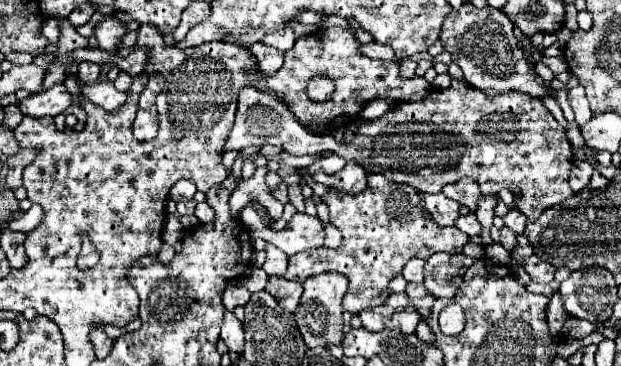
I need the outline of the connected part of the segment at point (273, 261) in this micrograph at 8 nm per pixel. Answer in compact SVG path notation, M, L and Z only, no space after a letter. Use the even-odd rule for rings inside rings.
M272 244L266 246L266 254L268 254L268 260L262 264L262 270L266 274L274 274L274 276L280 276L282 270L286 270L286 264L288 264L288 256L282 254L278 248L274 248Z

